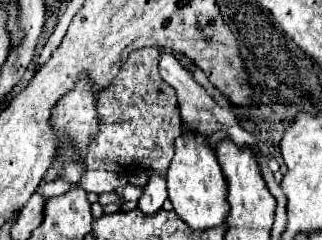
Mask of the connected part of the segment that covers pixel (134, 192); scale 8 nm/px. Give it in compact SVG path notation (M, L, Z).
M128 184L126 188L118 188L116 192L120 194L122 202L126 202L126 200L136 202L136 200L142 196L142 190L144 190L144 186L134 186L134 184Z

